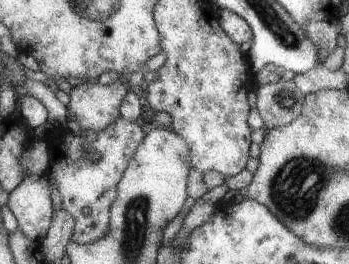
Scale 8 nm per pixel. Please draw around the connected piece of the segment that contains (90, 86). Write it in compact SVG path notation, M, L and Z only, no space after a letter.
M95 80L75 82L69 91L65 107L67 112L77 121L79 127L85 131L99 132L120 116L118 108L129 88L119 81L107 85L100 85Z

